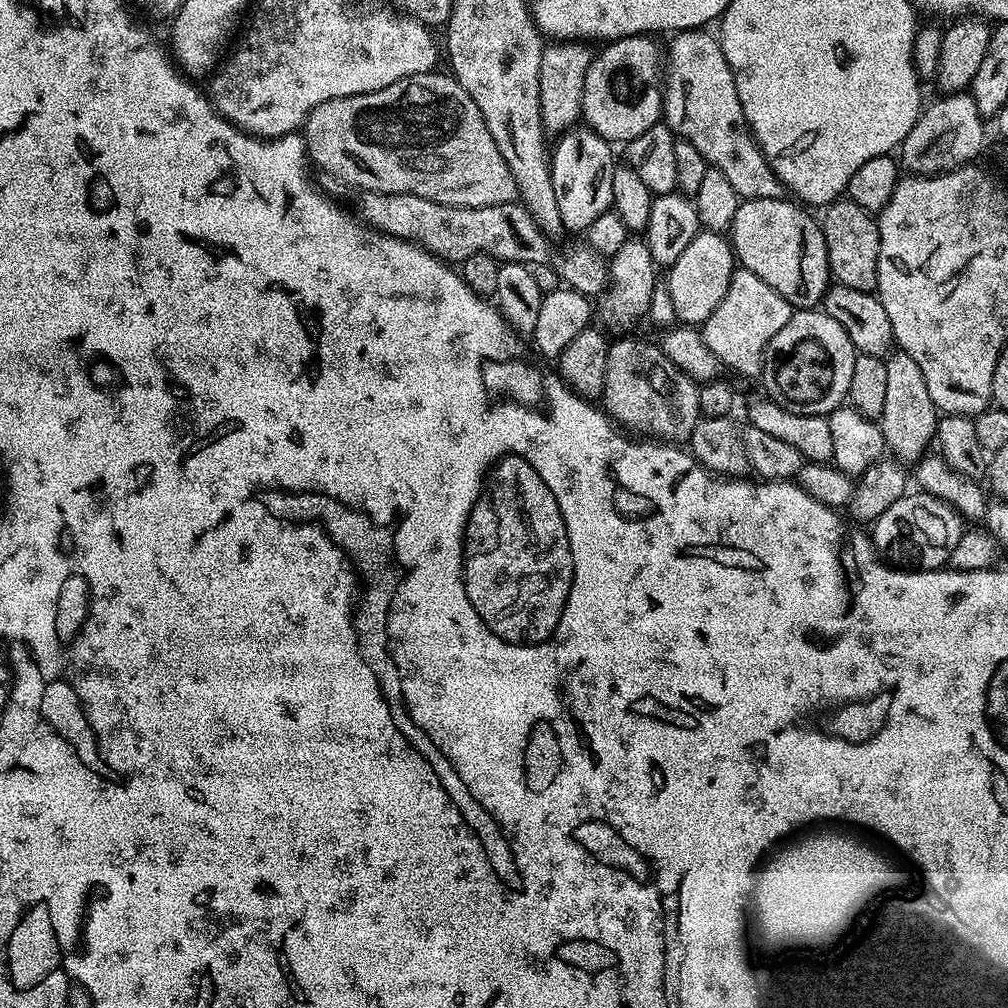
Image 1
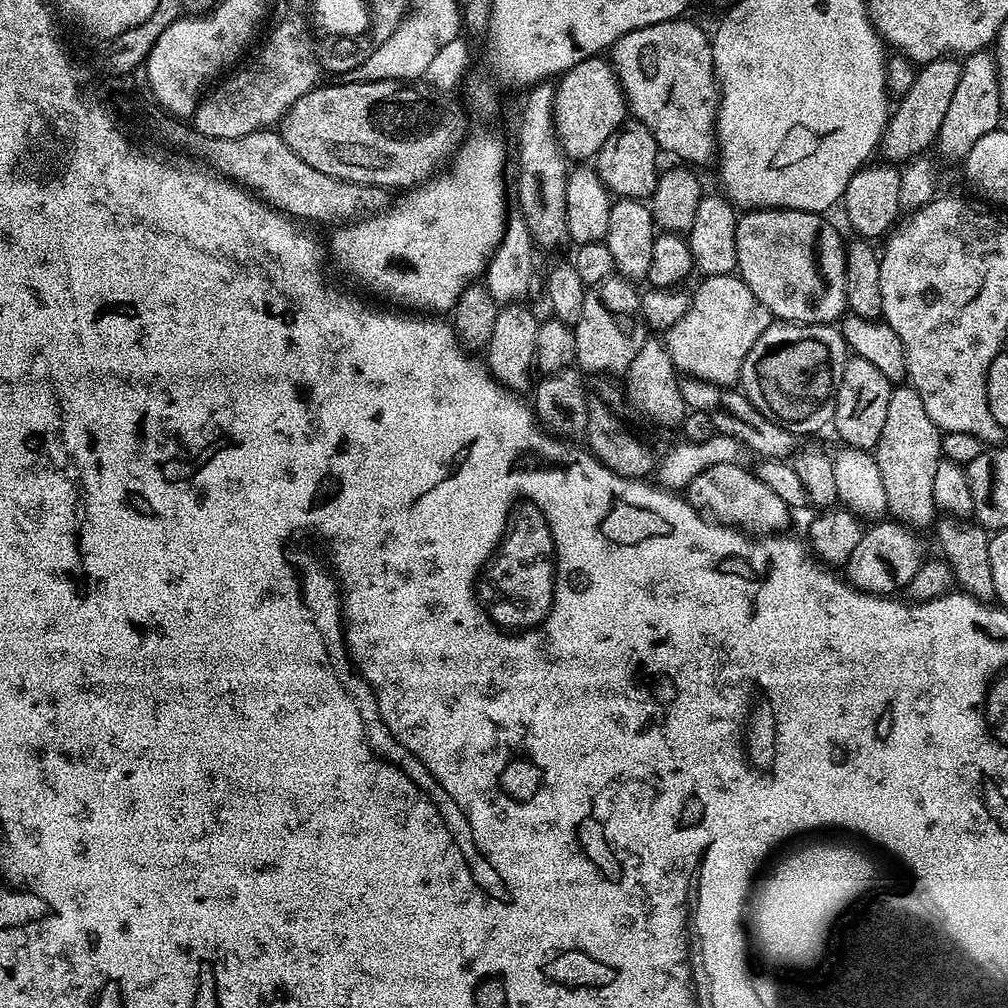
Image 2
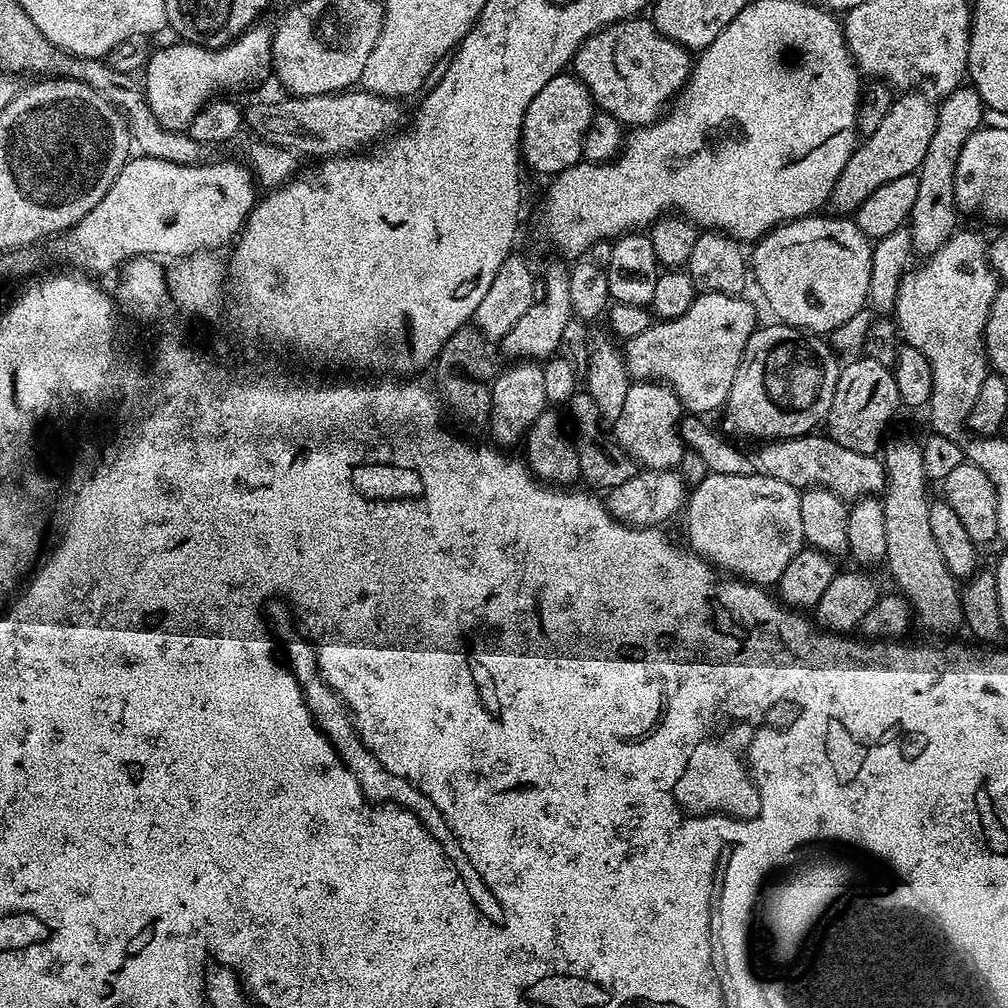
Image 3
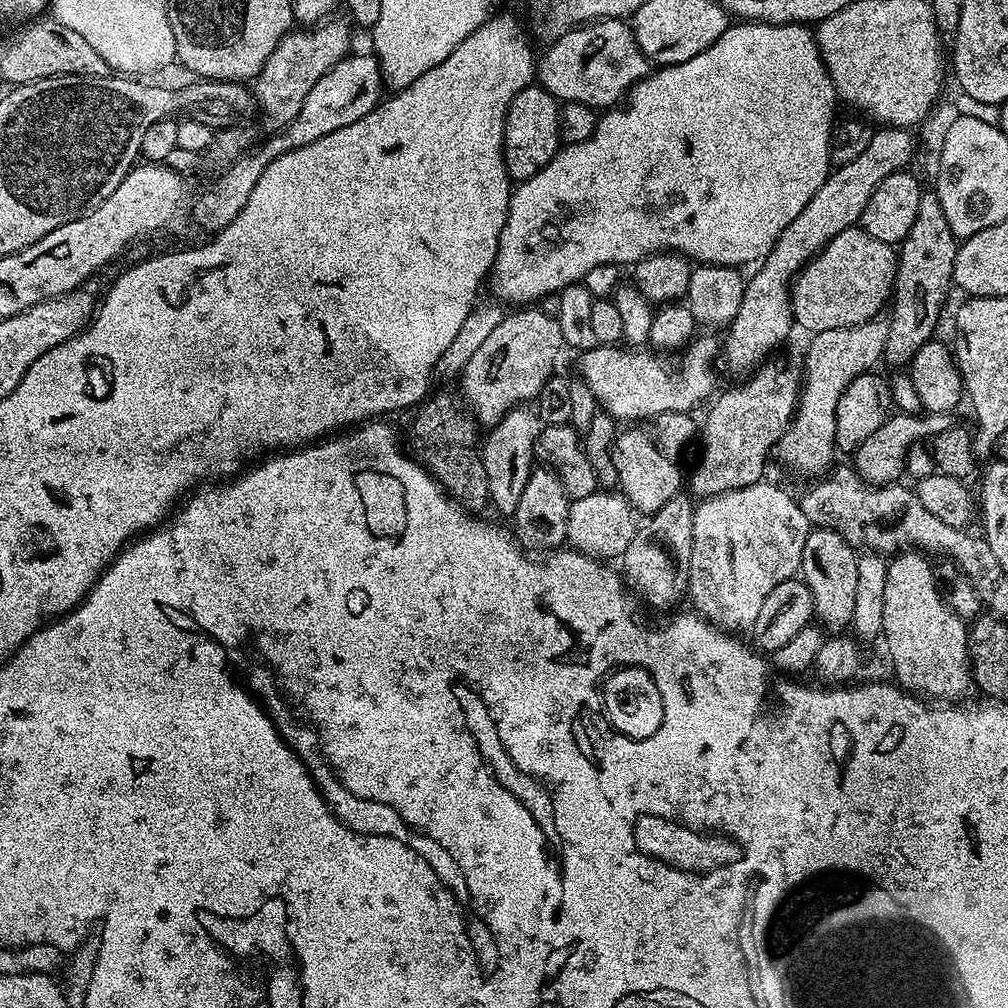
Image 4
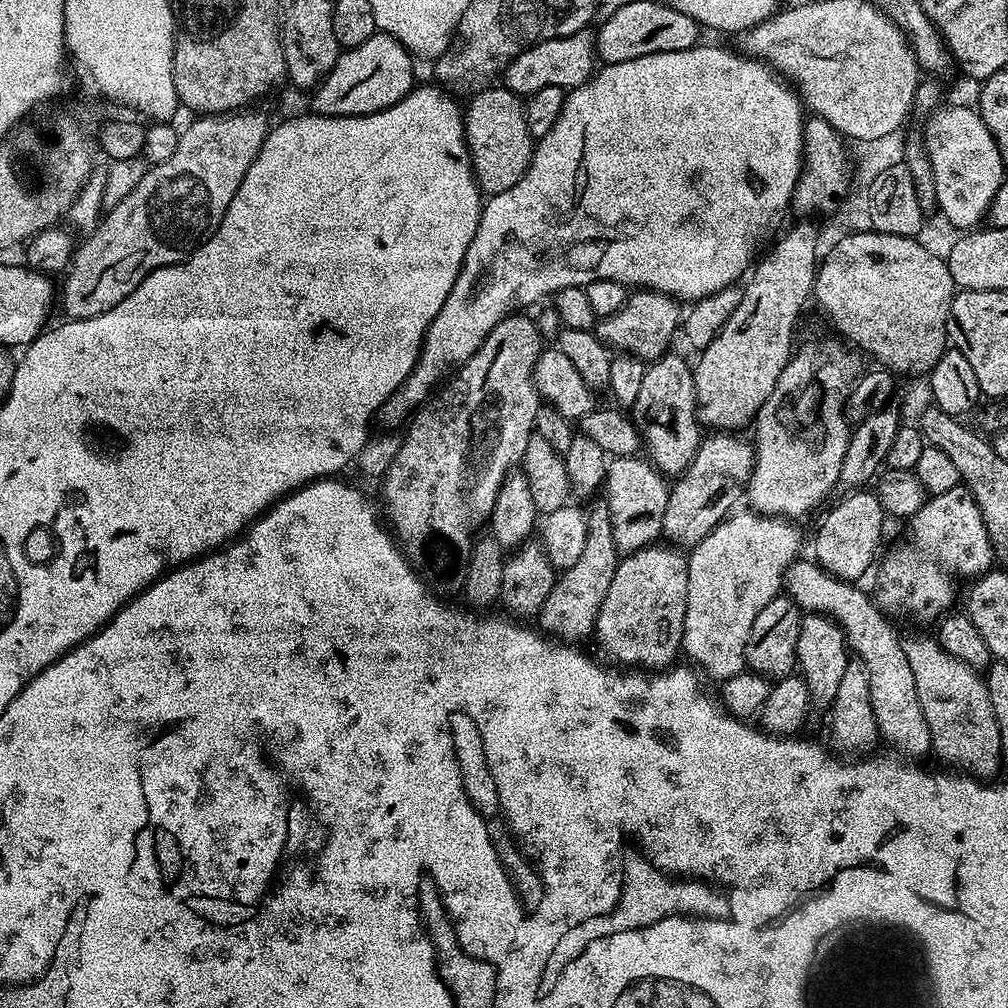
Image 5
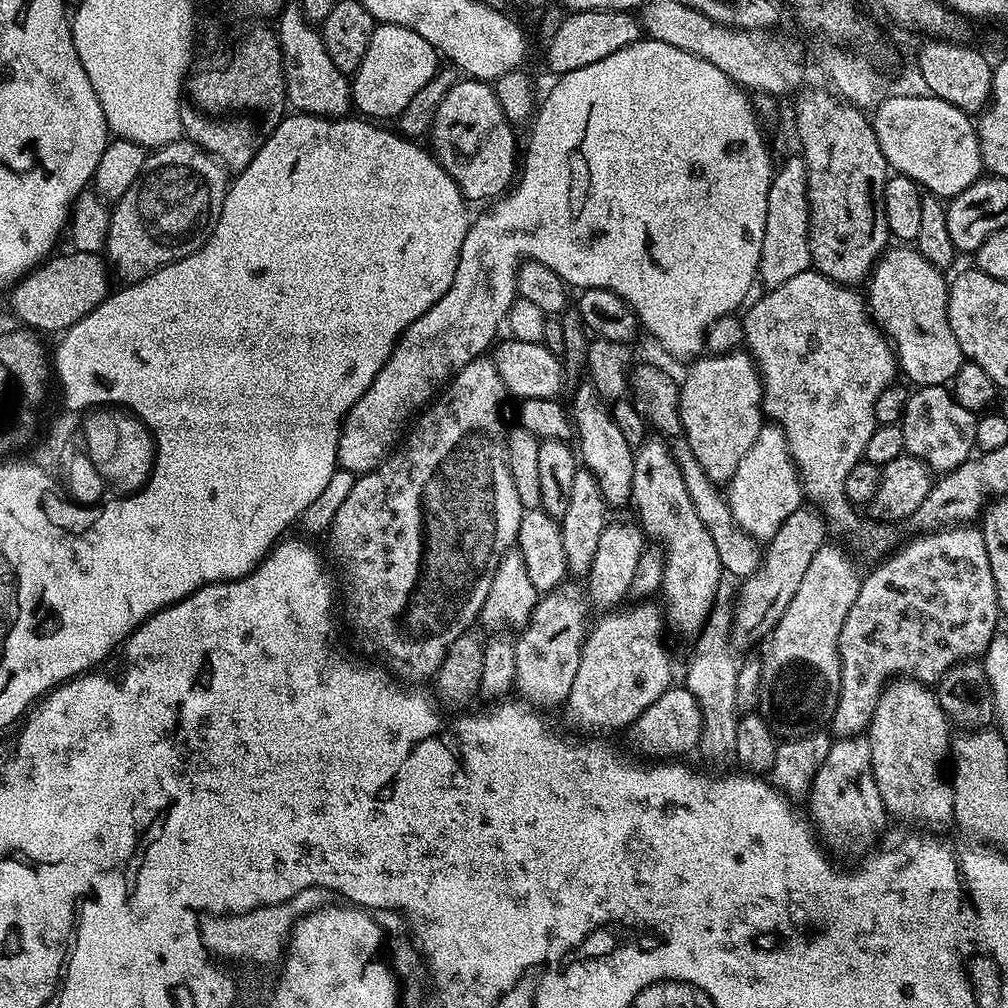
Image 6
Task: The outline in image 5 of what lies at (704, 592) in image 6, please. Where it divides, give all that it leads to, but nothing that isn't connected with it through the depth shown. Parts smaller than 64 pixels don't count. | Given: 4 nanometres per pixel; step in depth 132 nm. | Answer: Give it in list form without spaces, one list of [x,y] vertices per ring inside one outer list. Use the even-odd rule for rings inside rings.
[[[665,354],[658,357],[657,360],[651,361],[644,369],[642,378],[642,390],[638,392],[634,408],[644,415],[645,424],[642,424],[642,448],[648,451],[647,459],[657,472],[668,478],[679,478],[694,462],[696,451],[699,450],[702,443],[702,425],[698,419],[696,410],[696,387],[694,386],[694,371],[691,363],[687,364],[680,356]]]

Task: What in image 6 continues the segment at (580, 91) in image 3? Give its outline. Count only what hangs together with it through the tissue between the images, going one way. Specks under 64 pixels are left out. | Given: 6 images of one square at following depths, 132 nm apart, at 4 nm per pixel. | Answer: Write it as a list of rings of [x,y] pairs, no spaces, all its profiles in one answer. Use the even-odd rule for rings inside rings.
[[[471,78],[457,79],[444,95],[432,120],[430,151],[454,178],[469,202],[492,202],[513,187],[518,174],[517,129],[506,118],[491,83]]]

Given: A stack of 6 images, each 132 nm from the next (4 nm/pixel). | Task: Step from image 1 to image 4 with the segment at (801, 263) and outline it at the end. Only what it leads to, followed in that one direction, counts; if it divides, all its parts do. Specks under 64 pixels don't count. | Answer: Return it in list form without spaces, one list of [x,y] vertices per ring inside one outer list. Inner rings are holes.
[[[859,226],[847,228],[842,234],[834,237],[820,253],[812,257],[805,264],[803,272],[792,281],[793,321],[799,327],[801,324],[808,334],[815,334],[822,330],[849,328],[877,319],[883,313],[880,311],[883,308],[885,311],[886,305],[891,301],[892,290],[896,287],[897,259],[898,252],[893,245],[878,242],[878,238],[870,238],[870,234],[866,234]]]

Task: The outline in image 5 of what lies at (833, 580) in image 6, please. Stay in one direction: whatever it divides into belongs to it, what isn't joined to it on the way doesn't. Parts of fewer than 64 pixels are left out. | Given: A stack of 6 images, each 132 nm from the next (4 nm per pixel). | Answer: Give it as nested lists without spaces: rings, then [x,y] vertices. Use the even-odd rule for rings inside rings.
[[[854,490],[845,496],[848,497],[842,499],[823,520],[814,540],[813,555],[823,570],[841,580],[856,582],[872,562],[875,563],[886,513],[873,491]]]

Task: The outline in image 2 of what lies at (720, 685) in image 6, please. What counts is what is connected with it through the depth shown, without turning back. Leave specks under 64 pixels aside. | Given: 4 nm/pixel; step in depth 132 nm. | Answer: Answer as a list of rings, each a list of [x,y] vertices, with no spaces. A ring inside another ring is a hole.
[[[719,464],[702,470],[686,489],[687,499],[697,510],[703,510],[713,521],[756,534],[780,534],[788,524],[790,507],[786,500],[759,480],[757,473],[738,464]]]

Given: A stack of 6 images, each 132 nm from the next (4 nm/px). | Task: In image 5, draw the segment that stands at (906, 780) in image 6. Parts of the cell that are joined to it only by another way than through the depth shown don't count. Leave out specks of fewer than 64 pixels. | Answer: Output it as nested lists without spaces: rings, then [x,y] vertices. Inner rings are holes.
[[[798,558],[792,562],[790,567],[784,572],[783,587],[787,595],[801,608],[804,604],[822,604],[824,613],[831,614],[838,625],[843,628],[845,641],[849,647],[855,651],[858,650],[860,662],[864,665],[864,671],[867,674],[867,681],[870,689],[871,709],[874,710],[877,733],[892,746],[895,751],[902,753],[910,758],[920,758],[932,748],[932,732],[926,726],[925,716],[922,714],[921,704],[918,702],[917,686],[914,682],[913,670],[906,661],[901,637],[893,631],[891,624],[893,621],[885,614],[884,610],[868,595],[860,590],[855,583],[841,580],[829,572],[823,570],[817,561],[813,559],[804,560]]]

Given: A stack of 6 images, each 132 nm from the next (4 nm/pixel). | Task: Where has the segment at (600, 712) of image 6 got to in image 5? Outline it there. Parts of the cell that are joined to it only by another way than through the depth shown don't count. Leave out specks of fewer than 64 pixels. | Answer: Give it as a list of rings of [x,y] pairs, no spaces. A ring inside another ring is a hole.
[[[662,544],[648,545],[627,553],[616,565],[614,580],[606,590],[602,610],[596,619],[594,640],[612,661],[632,670],[664,670],[677,663],[684,642],[686,598],[689,590],[687,559],[677,549]]]

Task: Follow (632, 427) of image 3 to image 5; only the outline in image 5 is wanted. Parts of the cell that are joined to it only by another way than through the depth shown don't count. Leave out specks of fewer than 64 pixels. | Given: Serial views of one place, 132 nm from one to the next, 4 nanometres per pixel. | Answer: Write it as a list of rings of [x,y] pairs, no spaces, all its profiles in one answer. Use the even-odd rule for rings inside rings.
[[[636,456],[615,457],[609,463],[604,487],[604,494],[607,496],[604,497],[604,503],[608,507],[611,530],[619,553],[636,552],[653,545],[661,537],[662,516],[669,491],[665,477],[645,459]]]

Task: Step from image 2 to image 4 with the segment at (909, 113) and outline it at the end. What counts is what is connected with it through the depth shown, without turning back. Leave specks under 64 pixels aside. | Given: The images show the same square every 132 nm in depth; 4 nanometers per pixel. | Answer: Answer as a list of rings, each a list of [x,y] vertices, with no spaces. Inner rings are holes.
[[[887,126],[881,127],[879,131],[873,135],[870,146],[866,146],[866,150],[862,150],[862,154],[858,154],[858,158],[829,171],[826,182],[822,182],[822,186],[818,186],[818,194],[814,194],[814,198],[810,198],[810,202],[806,202],[802,214],[798,214],[798,218],[794,218],[794,222],[790,222],[790,226],[786,226],[786,230],[782,230],[778,242],[755,269],[757,272],[753,276],[747,277],[742,307],[739,308],[738,314],[733,318],[731,324],[727,325],[726,331],[723,333],[725,336],[722,336],[723,367],[725,364],[732,372],[748,374],[775,353],[772,351],[791,334],[792,328],[794,329],[792,281],[803,272],[805,264],[820,253],[834,237],[842,234],[847,228],[855,228],[859,225],[862,210],[866,210],[866,202],[870,202],[870,194],[874,194],[874,190],[878,190],[878,182],[882,182],[882,178],[895,172],[903,172],[911,165],[908,163],[911,162],[912,155],[916,152],[916,140],[912,137],[913,133],[906,128]]]

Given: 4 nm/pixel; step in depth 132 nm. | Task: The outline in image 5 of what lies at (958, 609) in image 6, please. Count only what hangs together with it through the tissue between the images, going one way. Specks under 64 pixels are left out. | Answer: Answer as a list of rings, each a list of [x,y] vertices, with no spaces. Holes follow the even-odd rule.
[[[963,483],[956,484],[954,490],[946,490],[937,496],[929,495],[924,505],[910,517],[909,524],[912,525],[908,528],[908,544],[894,549],[884,561],[879,561],[880,573],[876,576],[874,600],[885,613],[893,617],[905,616],[906,619],[917,620],[920,624],[935,625],[953,607],[951,604],[956,600],[956,584],[952,581],[952,572],[975,578],[993,571],[992,539],[986,530],[986,522],[982,522],[982,510],[978,510],[974,494],[970,494]]]

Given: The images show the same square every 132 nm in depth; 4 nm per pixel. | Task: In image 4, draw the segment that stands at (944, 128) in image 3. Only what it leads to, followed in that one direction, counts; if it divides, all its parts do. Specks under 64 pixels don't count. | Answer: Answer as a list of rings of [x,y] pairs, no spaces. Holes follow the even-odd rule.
[[[925,191],[922,202],[918,202],[918,218],[910,226],[910,234],[898,245],[896,262],[896,287],[892,290],[890,312],[887,317],[888,333],[884,347],[883,363],[893,364],[896,370],[907,365],[922,350],[927,340],[937,335],[936,323],[944,308],[948,288],[953,287],[952,271],[958,247],[958,238],[942,214],[942,202],[938,202],[935,191]]]

